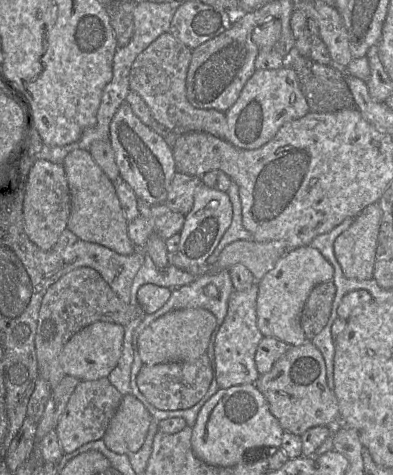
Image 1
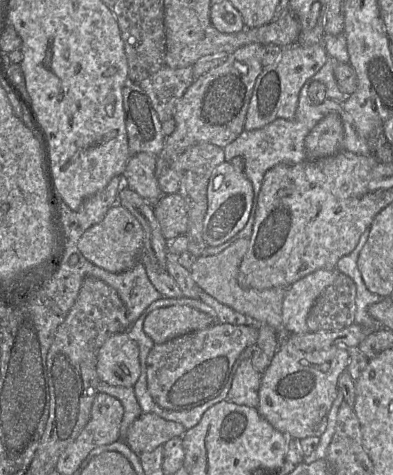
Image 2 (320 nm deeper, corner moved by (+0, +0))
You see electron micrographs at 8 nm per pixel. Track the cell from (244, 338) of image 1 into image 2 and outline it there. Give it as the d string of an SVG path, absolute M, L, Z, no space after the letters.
M244 358L236 368L227 400L237 405L258 408L261 374L253 367L250 358Z

